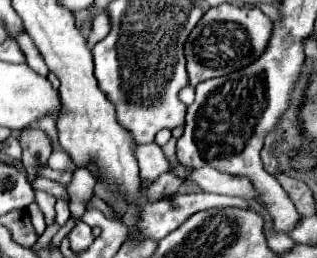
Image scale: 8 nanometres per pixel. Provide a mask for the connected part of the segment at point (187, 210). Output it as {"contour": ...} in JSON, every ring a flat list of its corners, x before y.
{"contour":[[195,193,195,195,173,195,157,203,141,207,139,231,149,239,163,239,167,233,177,229,193,213,211,207,249,207,241,197,225,197,215,193]]}

